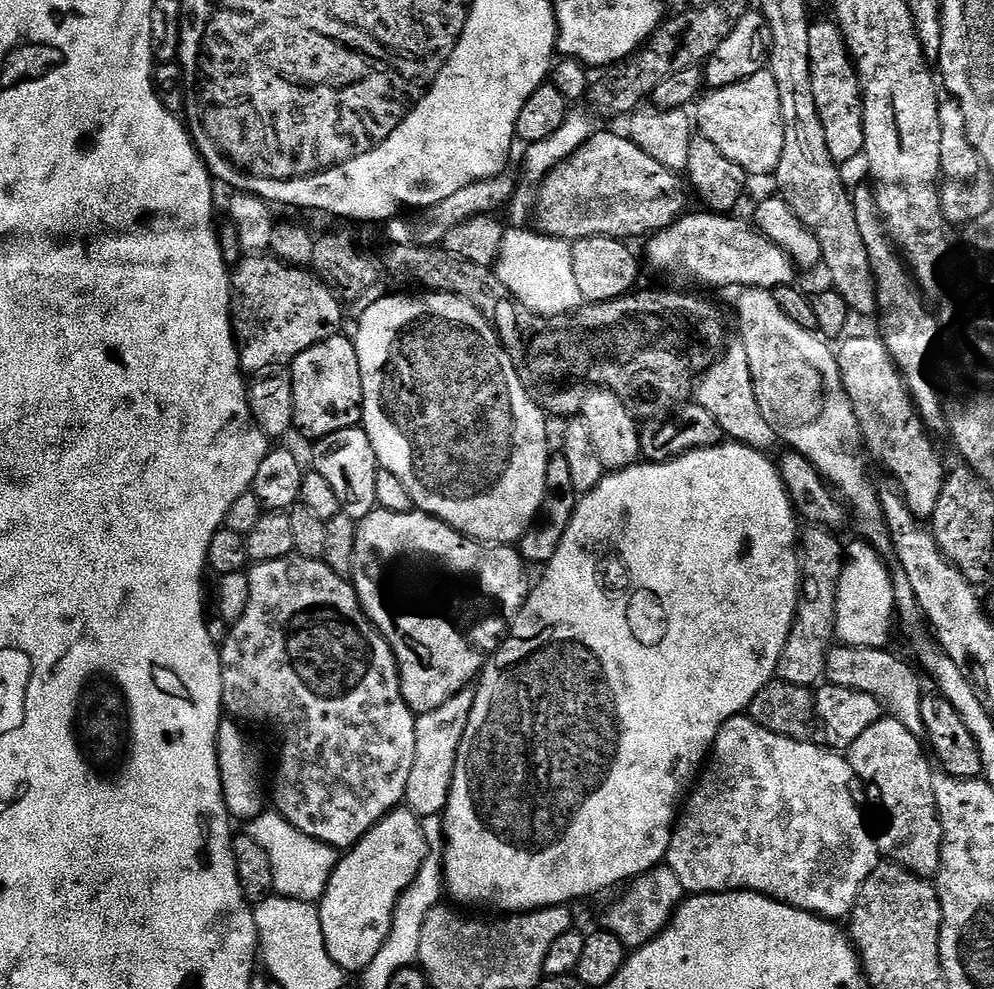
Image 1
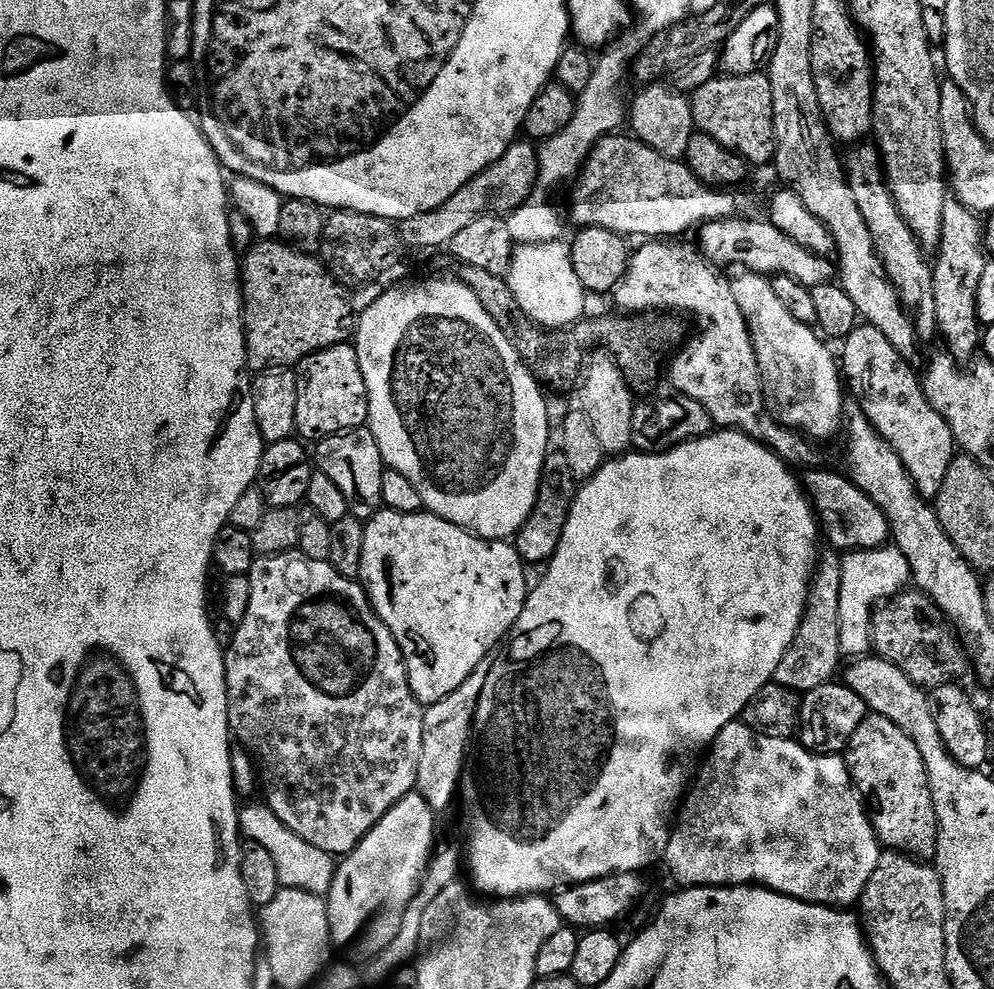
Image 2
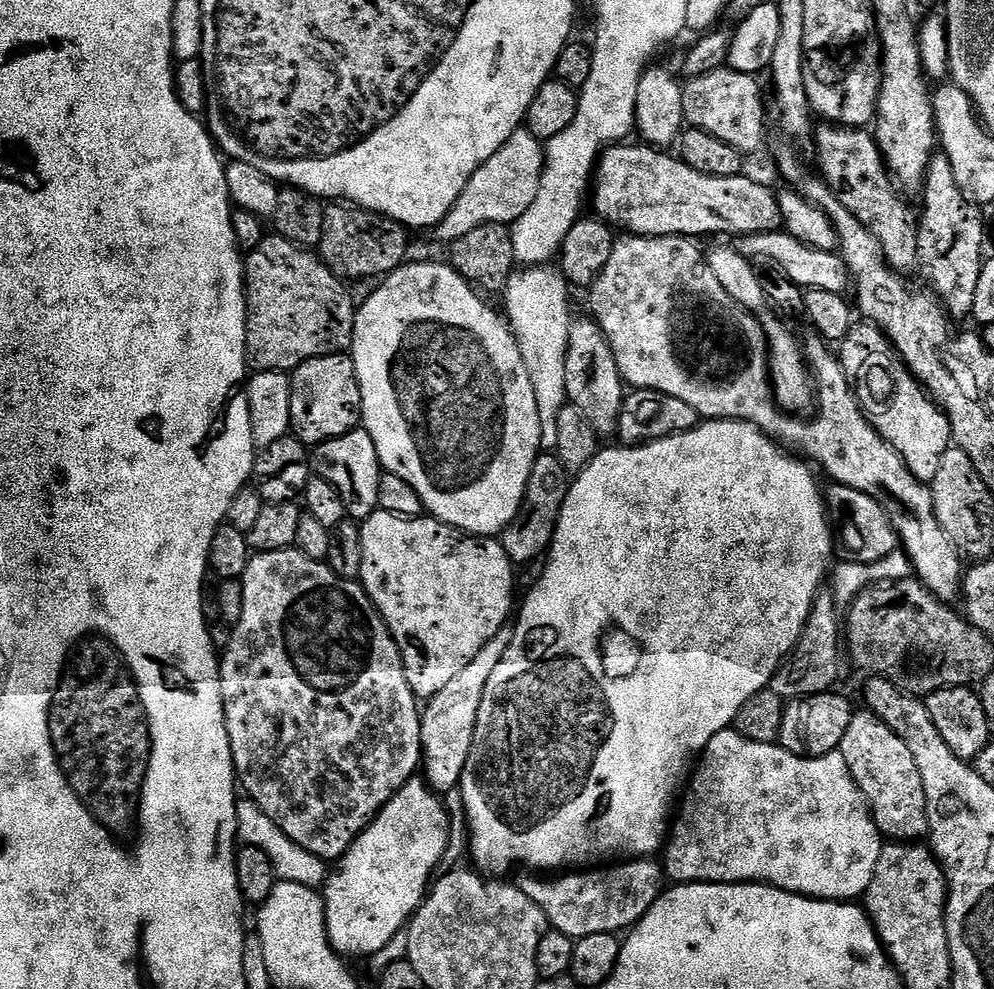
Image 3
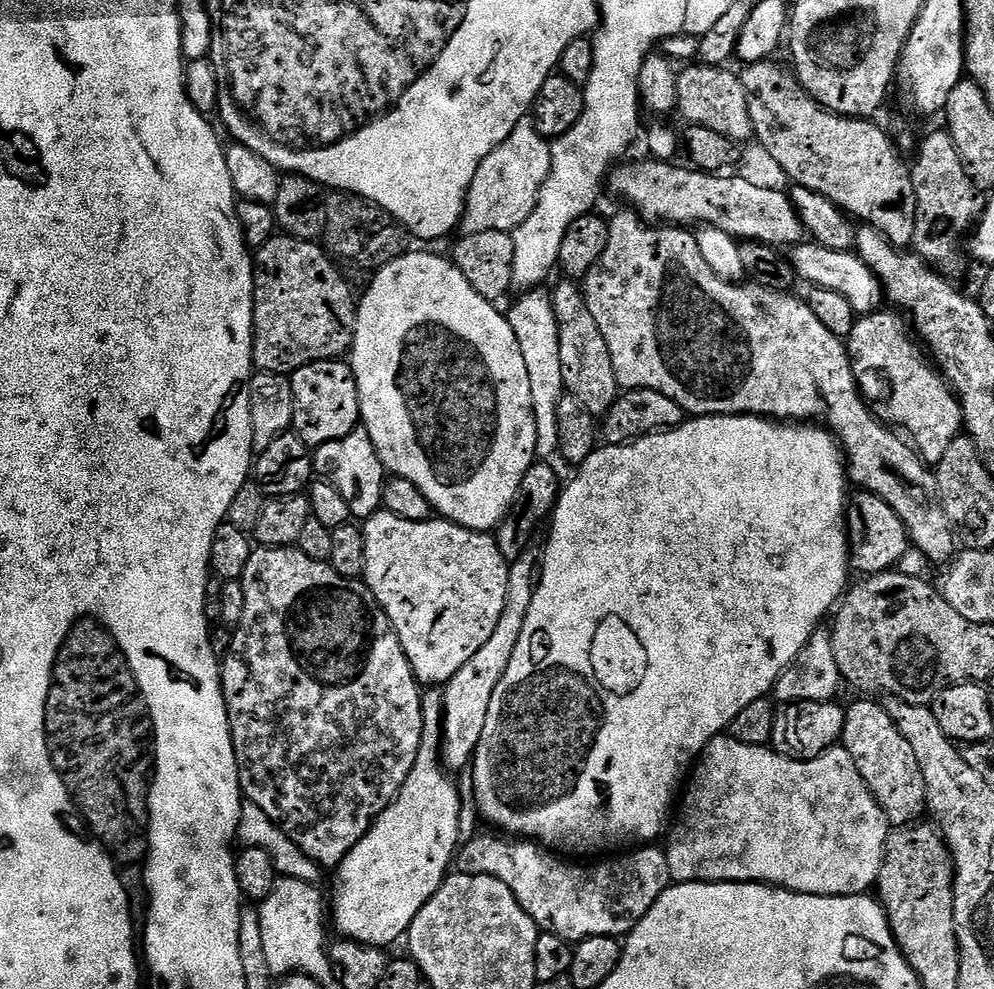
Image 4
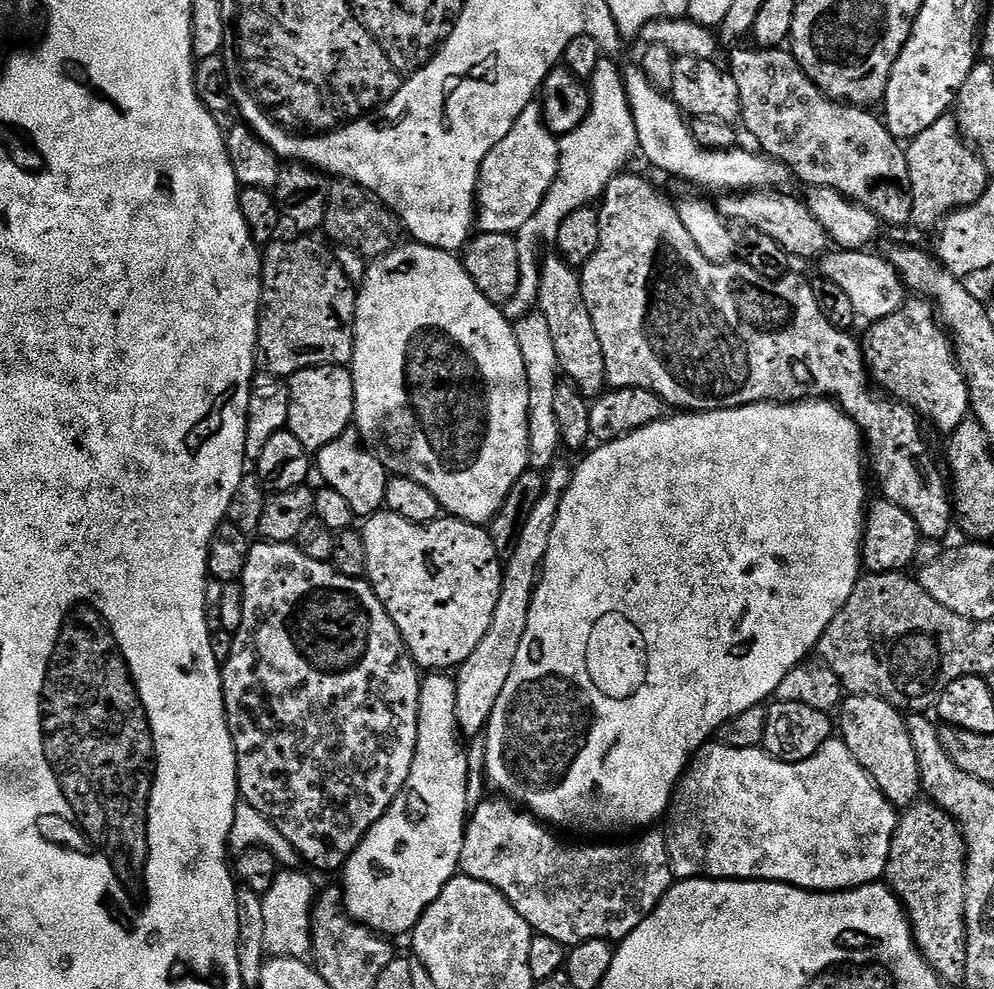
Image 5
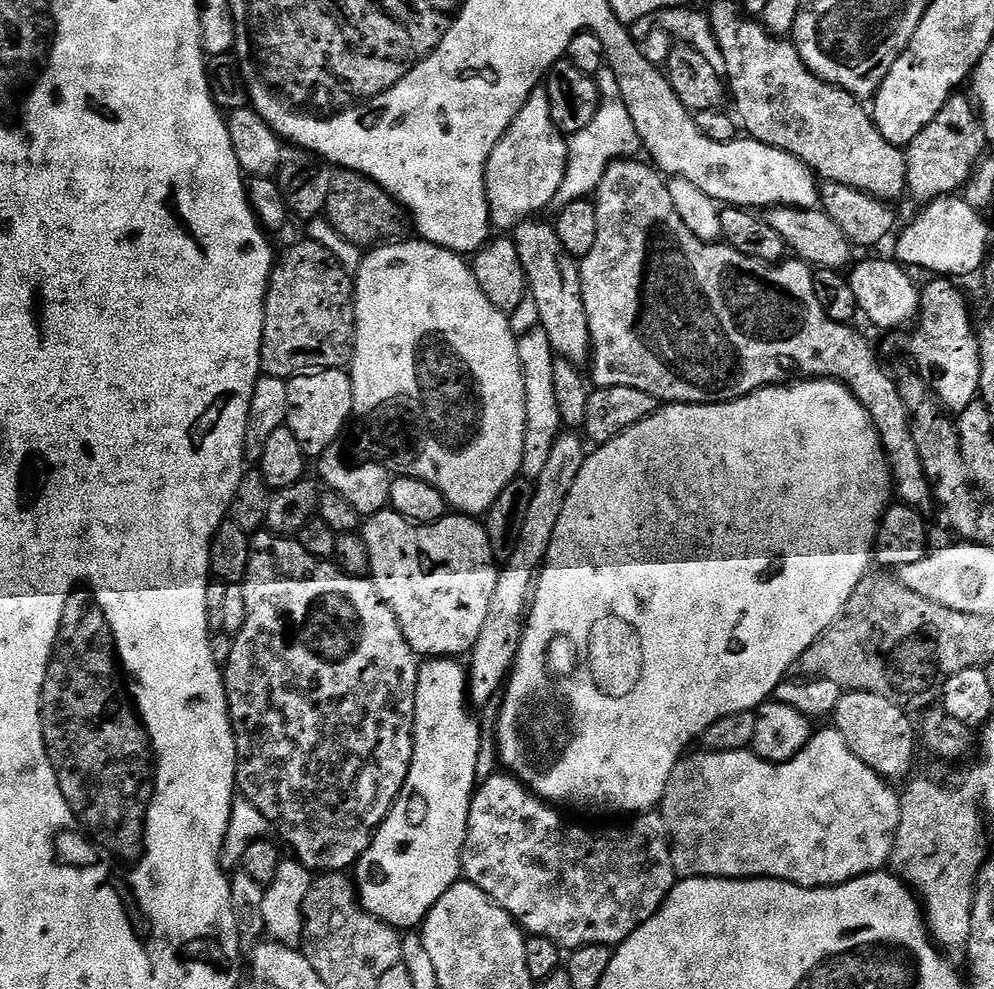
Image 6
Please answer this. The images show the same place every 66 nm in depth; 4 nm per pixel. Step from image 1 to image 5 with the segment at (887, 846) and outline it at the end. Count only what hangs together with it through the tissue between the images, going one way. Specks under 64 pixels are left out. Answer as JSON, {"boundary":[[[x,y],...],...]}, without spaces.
{"boundary":[[[845,695],[838,709],[838,732],[858,766],[868,771],[878,790],[882,790],[892,805],[903,810],[921,799],[918,754],[914,754],[914,742],[908,737],[908,724],[901,709],[882,698]]]}

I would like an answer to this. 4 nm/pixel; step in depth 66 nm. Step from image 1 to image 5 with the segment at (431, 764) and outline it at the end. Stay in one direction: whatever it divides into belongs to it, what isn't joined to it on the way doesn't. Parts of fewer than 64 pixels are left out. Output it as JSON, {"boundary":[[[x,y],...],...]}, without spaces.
{"boundary":[[[525,534],[518,538],[514,550],[506,558],[506,563],[502,568],[504,577],[498,594],[498,604],[494,606],[494,616],[490,618],[490,630],[486,630],[486,638],[478,642],[474,654],[466,658],[466,662],[460,665],[454,676],[456,722],[461,737],[479,737],[487,728],[488,719],[494,710],[494,702],[498,702],[498,694],[502,694],[502,686],[506,686],[506,678],[510,678],[510,670],[514,670],[514,658],[518,654],[522,634],[526,634],[532,594],[536,590],[538,573],[546,558],[547,549],[547,535]]]}

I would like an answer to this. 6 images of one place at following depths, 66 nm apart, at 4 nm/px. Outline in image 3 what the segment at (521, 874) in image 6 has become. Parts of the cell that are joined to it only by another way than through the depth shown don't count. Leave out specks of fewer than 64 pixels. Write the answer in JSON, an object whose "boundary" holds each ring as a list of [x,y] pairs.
{"boundary":[[[628,858],[611,866],[572,870],[557,876],[560,876],[557,880],[548,880],[540,874],[524,874],[518,886],[546,914],[549,925],[574,942],[590,938],[590,934],[620,934],[630,930],[654,906],[666,887],[666,873],[652,858]]]}

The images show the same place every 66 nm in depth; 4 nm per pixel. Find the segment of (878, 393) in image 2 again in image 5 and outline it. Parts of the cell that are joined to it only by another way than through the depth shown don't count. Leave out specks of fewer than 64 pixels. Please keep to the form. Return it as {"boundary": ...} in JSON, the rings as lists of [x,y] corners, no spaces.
{"boundary":[[[912,298],[905,303],[904,307],[899,308],[894,314],[890,314],[886,318],[881,320],[871,321],[867,325],[868,333],[862,336],[862,353],[864,355],[864,366],[868,369],[871,379],[874,381],[877,389],[883,390],[891,399],[904,404],[905,407],[912,409],[916,413],[917,417],[929,420],[938,431],[944,432],[943,434],[951,434],[952,431],[958,427],[964,420],[969,419],[970,405],[972,403],[972,393],[968,386],[968,381],[964,378],[964,371],[960,368],[959,359],[954,351],[953,341],[950,339],[947,331],[942,327],[937,313],[934,311],[933,305],[924,298]]]}

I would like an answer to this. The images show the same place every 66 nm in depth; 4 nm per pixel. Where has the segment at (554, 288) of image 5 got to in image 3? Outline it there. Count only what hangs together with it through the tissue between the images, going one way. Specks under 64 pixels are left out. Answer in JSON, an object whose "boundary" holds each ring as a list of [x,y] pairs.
{"boundary":[[[588,316],[577,317],[568,332],[566,390],[570,403],[582,410],[582,414],[586,414],[597,436],[607,438],[615,433],[624,405],[626,385],[620,378],[617,360],[604,332],[599,324]]]}

